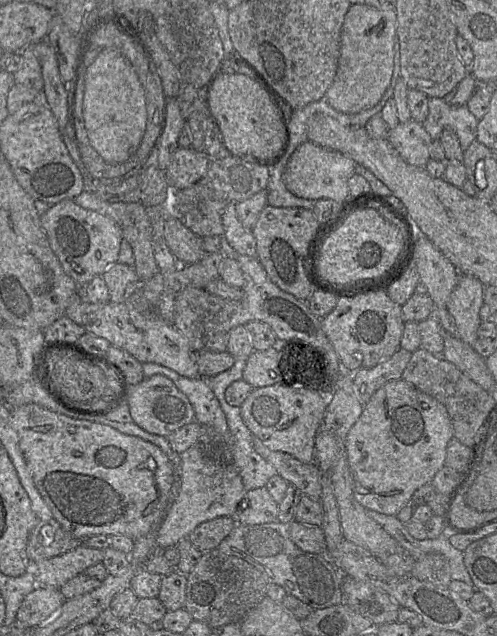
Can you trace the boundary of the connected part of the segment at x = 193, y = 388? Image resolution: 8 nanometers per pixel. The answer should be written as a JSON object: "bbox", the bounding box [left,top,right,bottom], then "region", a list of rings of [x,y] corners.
{"bbox":[142,362,220,425],"region":[[[151,362],[142,363],[142,369],[144,378],[161,374],[170,379],[190,401],[195,411],[195,421],[201,425],[208,425],[208,416],[217,412],[217,406],[220,406],[209,386],[209,379],[200,376],[195,378],[183,377],[167,367]]]}

